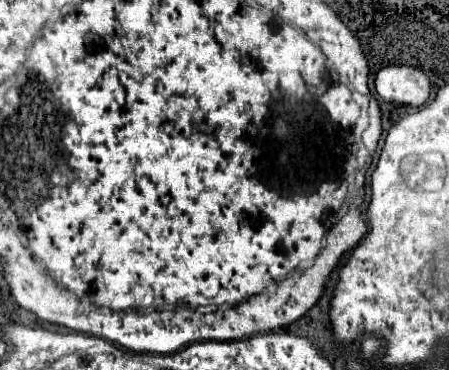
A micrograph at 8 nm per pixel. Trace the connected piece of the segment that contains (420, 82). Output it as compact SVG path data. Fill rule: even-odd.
M386 66L376 74L374 88L390 104L422 106L430 96L430 80L412 66Z

